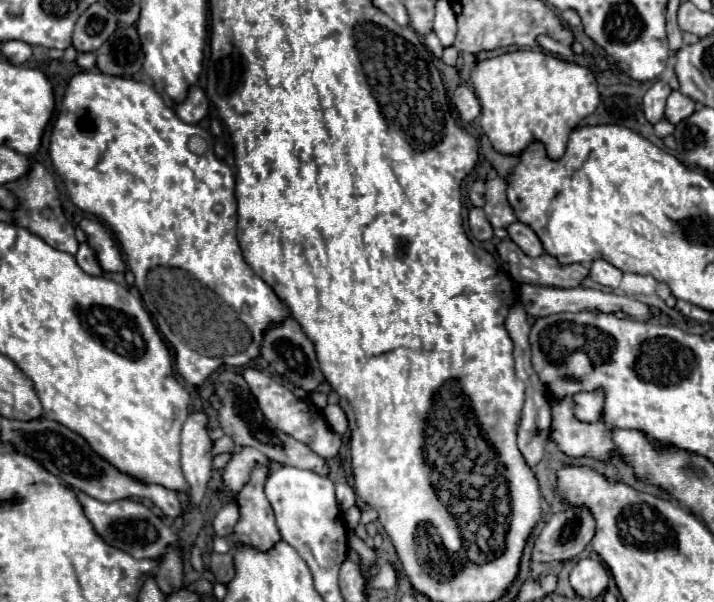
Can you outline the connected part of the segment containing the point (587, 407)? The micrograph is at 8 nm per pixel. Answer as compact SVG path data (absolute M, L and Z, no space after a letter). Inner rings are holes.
M594 389L588 393L576 393L576 397L572 397L572 403L574 403L574 417L578 421L584 423L598 421L602 417L604 407L604 391Z

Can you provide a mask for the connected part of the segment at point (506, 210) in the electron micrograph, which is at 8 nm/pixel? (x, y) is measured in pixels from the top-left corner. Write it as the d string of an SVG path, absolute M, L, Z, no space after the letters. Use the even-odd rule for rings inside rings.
M492 179L486 181L486 205L484 211L492 227L508 227L516 221L516 215L506 199L506 181Z

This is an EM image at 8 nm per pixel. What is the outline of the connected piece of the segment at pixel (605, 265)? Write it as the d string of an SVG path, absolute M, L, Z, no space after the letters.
M596 259L596 261L592 261L592 267L590 267L590 279L600 285L616 289L622 281L622 271L604 259Z

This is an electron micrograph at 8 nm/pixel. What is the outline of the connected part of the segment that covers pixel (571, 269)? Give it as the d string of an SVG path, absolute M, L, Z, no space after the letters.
M502 240L496 247L498 257L509 266L509 274L520 279L521 284L548 285L548 287L578 287L588 269L580 263L562 265L556 257L544 253L540 257L528 257L520 247L510 241Z

